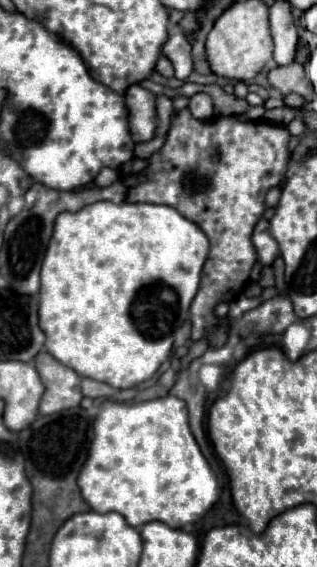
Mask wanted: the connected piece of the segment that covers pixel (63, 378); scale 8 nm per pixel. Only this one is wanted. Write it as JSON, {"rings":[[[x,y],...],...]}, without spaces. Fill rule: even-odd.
{"rings":[[[39,352],[33,360],[33,366],[37,368],[41,382],[45,384],[39,414],[49,416],[79,406],[83,394],[81,394],[81,378],[75,370],[63,366],[47,352]]]}

